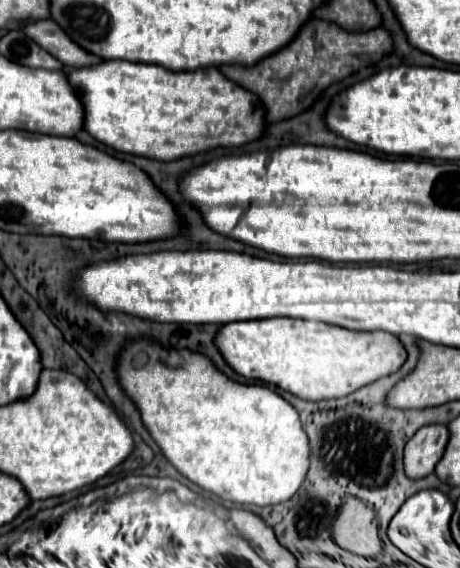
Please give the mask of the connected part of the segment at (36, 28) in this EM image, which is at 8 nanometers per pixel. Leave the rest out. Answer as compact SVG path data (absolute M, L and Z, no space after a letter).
M52 19L28 23L22 31L26 35L30 35L30 39L34 39L42 49L46 49L58 61L62 61L62 65L66 65L66 67L80 69L80 67L90 67L90 65L102 63L100 57L90 55L82 47L78 47Z

